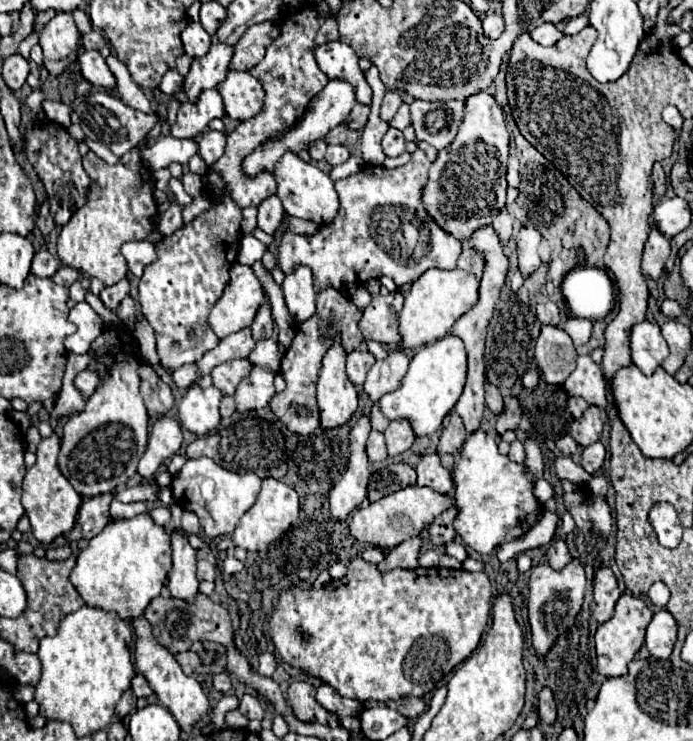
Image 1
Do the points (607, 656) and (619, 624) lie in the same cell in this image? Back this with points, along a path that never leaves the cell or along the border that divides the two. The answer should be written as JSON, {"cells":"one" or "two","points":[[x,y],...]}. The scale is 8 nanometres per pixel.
{"cells":"one","points":[[618,640]]}

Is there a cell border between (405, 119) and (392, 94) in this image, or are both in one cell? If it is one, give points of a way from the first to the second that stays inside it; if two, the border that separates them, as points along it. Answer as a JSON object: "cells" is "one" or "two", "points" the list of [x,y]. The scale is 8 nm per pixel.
{"cells":"two","points":[[388,122],[391,121],[391,119],[393,119],[395,113],[397,113],[397,111],[399,110],[399,107],[404,103]]}

